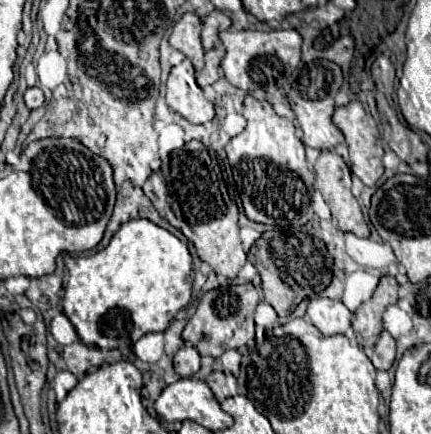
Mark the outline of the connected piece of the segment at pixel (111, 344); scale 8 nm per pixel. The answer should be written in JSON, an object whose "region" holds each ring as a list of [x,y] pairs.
{"region":[[[136,219],[124,223],[110,245],[92,255],[66,255],[68,283],[62,309],[86,345],[98,349],[128,349],[146,333],[162,333],[192,297],[192,255],[166,229]]]}

